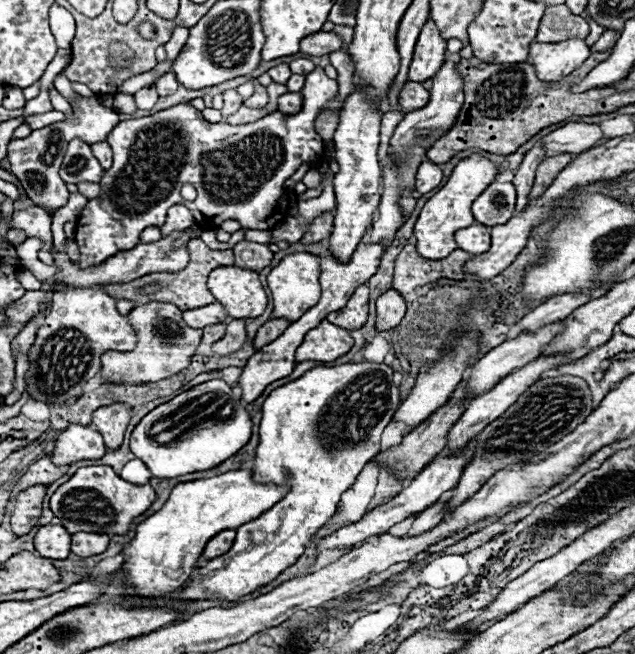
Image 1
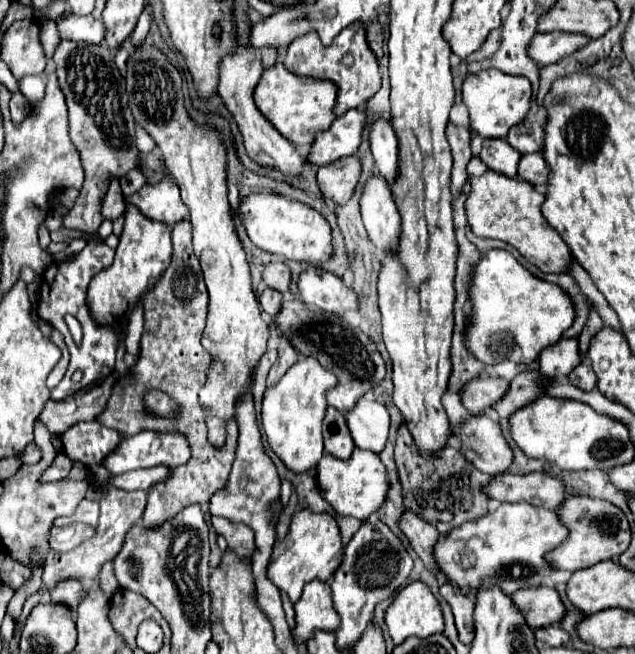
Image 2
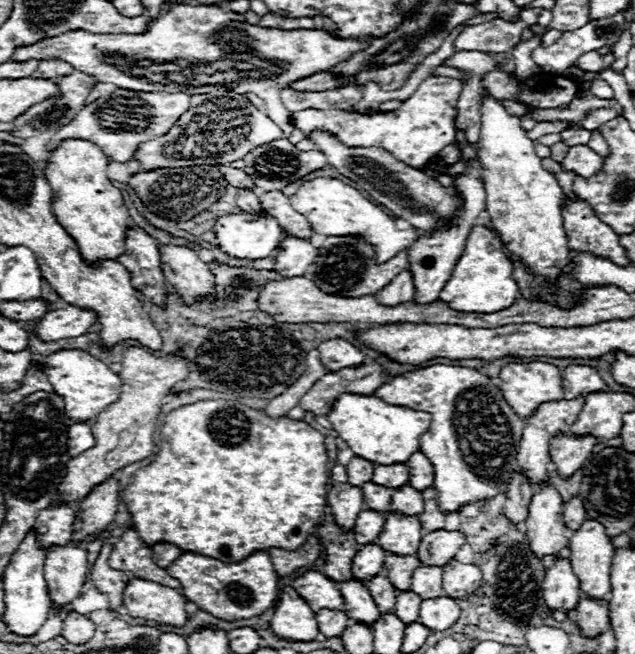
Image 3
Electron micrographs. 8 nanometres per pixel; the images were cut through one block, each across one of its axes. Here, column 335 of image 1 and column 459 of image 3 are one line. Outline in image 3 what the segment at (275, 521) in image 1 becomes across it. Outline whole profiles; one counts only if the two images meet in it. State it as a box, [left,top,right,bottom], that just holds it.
[374,364,526,512]

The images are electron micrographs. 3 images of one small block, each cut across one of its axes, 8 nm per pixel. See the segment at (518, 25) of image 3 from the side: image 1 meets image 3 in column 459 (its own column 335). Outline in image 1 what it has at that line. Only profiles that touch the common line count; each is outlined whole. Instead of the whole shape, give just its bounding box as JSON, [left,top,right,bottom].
[300,32,340,56]

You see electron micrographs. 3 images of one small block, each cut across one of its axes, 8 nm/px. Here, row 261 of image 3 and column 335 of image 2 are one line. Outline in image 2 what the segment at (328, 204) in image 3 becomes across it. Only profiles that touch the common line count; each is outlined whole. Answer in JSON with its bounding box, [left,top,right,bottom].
[262,356,338,472]

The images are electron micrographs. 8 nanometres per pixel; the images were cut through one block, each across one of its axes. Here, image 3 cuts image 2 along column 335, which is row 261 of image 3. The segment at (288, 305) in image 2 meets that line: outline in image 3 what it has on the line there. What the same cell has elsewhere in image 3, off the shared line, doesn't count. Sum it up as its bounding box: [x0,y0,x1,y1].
[314,238,408,296]

